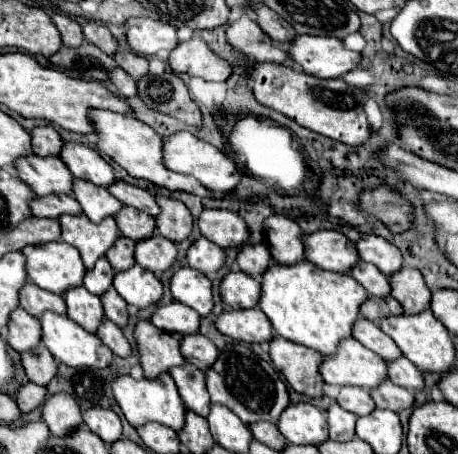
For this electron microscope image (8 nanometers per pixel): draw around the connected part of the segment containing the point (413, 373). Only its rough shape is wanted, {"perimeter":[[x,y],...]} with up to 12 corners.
{"perimeter":[[405,357],[389,361],[389,381],[411,393],[425,389],[423,375]]}

